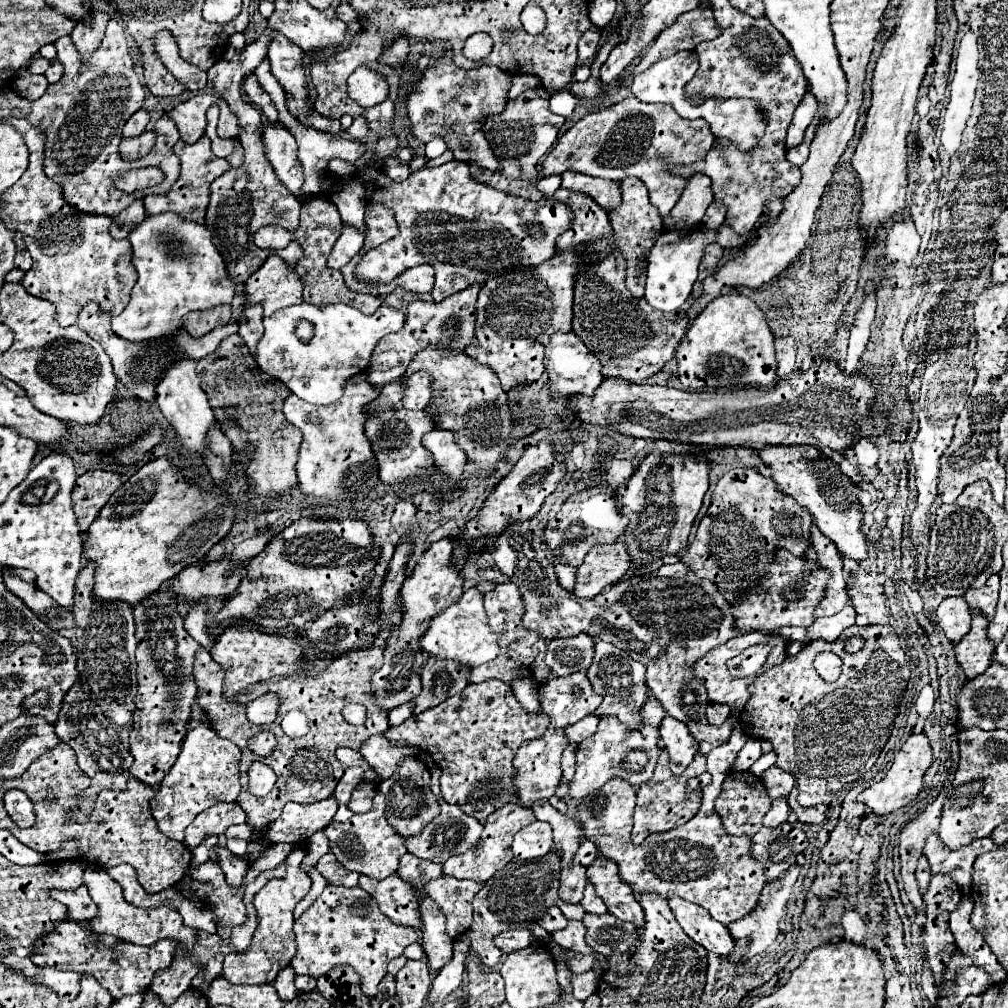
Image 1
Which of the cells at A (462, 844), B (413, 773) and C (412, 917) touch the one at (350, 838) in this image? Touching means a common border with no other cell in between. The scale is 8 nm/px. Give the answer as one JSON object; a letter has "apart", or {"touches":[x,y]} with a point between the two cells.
{"A":{"touches":[404,844]},"B":{"touches":[385,813]},"C":{"touches":[377,878]}}

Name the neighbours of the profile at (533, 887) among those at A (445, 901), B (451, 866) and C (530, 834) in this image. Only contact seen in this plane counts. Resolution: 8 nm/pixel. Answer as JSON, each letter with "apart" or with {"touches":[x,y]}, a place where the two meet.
{"A":{"touches":[473,909]},"B":{"touches":[498,870]},"C":{"touches":[533,858]}}

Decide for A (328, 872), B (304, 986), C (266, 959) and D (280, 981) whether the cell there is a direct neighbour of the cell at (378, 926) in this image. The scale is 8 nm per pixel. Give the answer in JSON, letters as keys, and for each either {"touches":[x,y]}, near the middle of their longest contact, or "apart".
{"A":{"touches":[342,885]},"B":{"touches":[307,974]},"C":{"touches":[295,942]},"D":{"touches":[292,969]}}

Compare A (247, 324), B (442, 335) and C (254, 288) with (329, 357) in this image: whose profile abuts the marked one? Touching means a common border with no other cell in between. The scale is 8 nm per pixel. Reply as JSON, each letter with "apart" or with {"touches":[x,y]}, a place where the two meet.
{"A":{"touches":[261,336]},"B":{"touches":[382,337]},"C":{"touches":[283,308]}}

